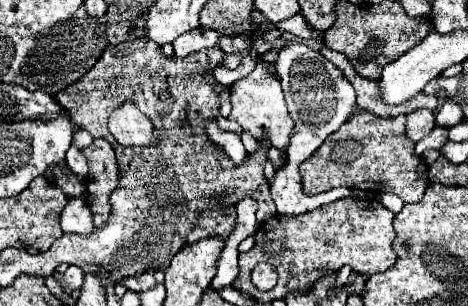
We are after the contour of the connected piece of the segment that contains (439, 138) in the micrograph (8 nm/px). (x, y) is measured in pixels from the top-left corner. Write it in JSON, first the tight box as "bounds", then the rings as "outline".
{"bounds":[415,127,448,156],"outline":[[[435,127],[428,136],[424,137],[415,146],[415,154],[421,156],[424,151],[429,149],[439,149],[448,140],[447,129]]]}

